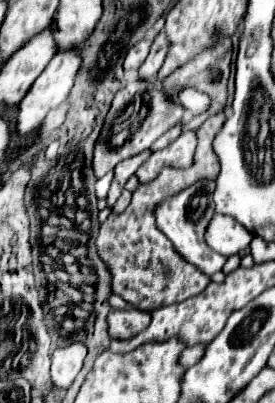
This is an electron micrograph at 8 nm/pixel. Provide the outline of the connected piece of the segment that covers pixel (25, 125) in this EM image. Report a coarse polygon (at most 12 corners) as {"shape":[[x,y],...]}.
{"shape":[[58,52],[18,106],[18,134],[36,130],[72,90],[82,58]]}

